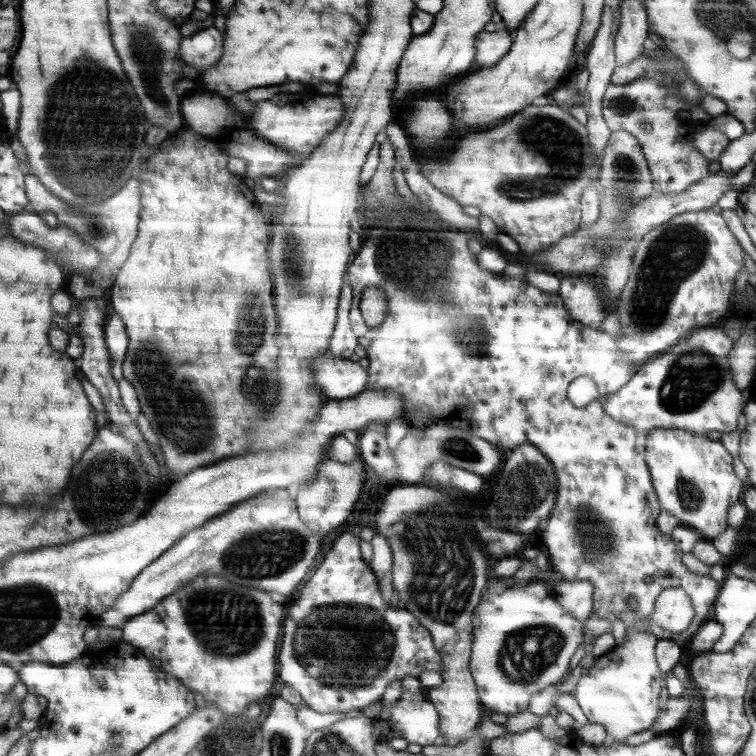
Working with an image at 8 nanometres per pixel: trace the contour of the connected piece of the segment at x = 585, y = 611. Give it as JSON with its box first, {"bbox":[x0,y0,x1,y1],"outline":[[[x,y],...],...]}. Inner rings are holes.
{"bbox":[554,578,594,621],"outline":[[[563,578],[560,582],[556,582],[554,591],[556,591],[558,603],[562,604],[576,619],[580,621],[593,618],[594,587],[590,585],[588,579],[572,581]]]}

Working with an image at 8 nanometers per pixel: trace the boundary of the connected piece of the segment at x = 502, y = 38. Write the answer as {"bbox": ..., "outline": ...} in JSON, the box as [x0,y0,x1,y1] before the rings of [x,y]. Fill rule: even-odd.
{"bbox":[468,28,513,73],"outline":[[[506,28],[494,32],[479,32],[475,45],[477,54],[468,73],[496,65],[511,50],[513,40],[513,33]]]}

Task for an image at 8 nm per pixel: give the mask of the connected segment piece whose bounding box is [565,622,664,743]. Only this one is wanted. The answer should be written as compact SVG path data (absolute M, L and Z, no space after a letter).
M638 622L637 628L627 629L620 645L596 658L590 672L580 677L576 688L565 693L574 695L590 723L598 723L606 729L611 742L624 743L628 736L648 730L656 721L664 684L655 655L658 640L654 634L643 630L643 624Z

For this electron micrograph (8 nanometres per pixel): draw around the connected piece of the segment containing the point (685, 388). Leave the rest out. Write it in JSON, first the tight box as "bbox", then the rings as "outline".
{"bbox":[602,326,748,437],"outline":[[[723,326],[700,330],[702,332],[694,332],[694,336],[690,334],[690,340],[674,344],[674,350],[664,353],[666,356],[659,355],[658,358],[644,363],[620,391],[602,398],[606,400],[605,411],[614,420],[636,428],[638,434],[645,437],[652,428],[676,428],[698,435],[707,435],[712,430],[721,433],[737,430],[738,416],[742,414],[748,401],[744,400],[742,391],[734,384],[728,364],[728,353],[734,347],[734,342],[725,334]]]}

